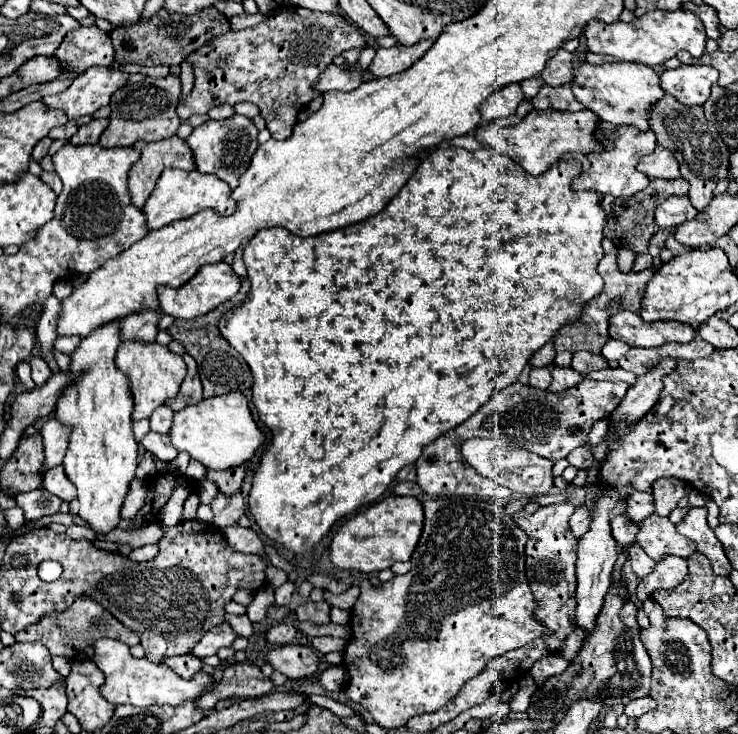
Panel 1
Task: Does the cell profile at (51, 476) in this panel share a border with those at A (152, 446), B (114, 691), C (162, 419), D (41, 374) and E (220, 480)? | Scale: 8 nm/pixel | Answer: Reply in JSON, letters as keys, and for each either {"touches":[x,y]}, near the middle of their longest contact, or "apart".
{"A":"apart","B":"apart","C":"apart","D":"apart","E":"apart"}

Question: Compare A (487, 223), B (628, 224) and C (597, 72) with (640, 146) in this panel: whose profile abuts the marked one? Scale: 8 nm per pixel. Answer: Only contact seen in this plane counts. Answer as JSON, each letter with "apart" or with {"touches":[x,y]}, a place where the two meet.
{"A":{"touches":[581,190]},"B":{"touches":[627,196]},"C":{"touches":[634,126]}}

